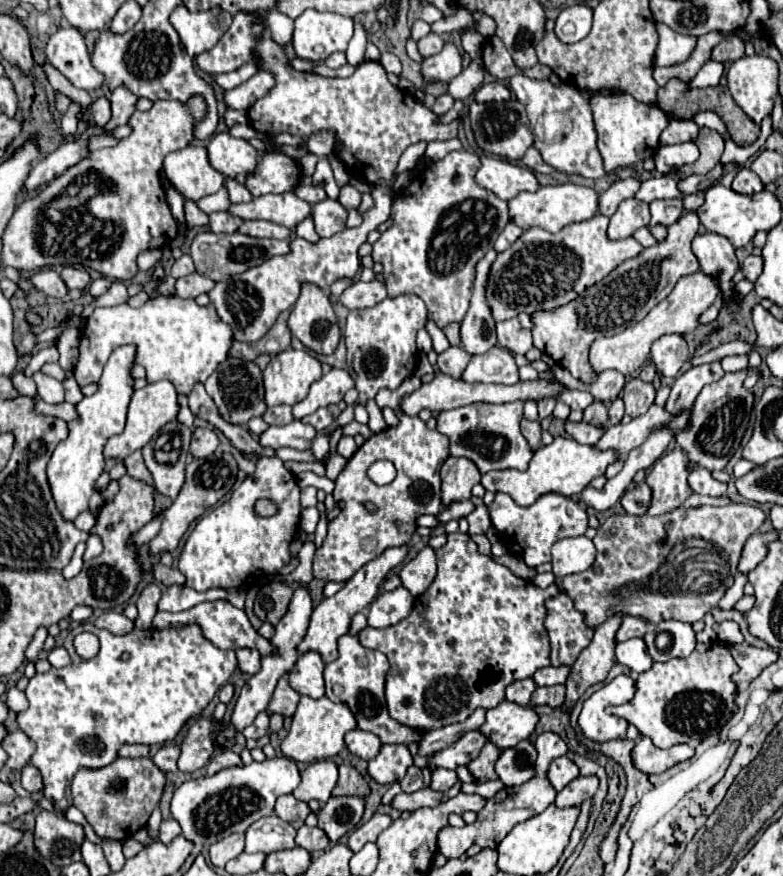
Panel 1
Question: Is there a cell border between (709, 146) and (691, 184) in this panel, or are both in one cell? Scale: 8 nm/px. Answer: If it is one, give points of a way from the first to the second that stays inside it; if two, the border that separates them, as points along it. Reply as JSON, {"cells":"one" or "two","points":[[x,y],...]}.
{"cells":"two","points":[[678,180],[694,174],[705,175],[705,173],[709,173],[720,162]]}

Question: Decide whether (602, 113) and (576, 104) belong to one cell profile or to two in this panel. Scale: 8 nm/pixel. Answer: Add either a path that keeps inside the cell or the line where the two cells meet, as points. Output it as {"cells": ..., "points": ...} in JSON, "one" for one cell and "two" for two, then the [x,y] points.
{"cells":"two","points":[[590,98],[589,103],[593,112],[595,129],[597,132],[597,147],[599,148],[600,156],[603,158],[605,171],[608,174]]}

